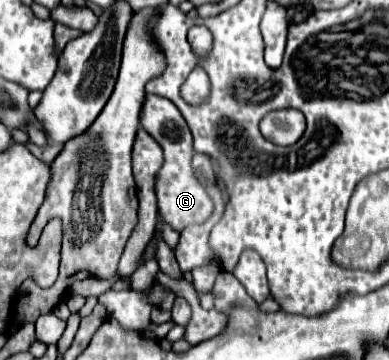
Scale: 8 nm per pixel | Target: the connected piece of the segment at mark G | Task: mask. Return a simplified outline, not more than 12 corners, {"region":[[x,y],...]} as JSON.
{"region":[[146,95],[142,127],[162,145],[160,217],[182,231],[214,211],[192,169],[178,107]]}

